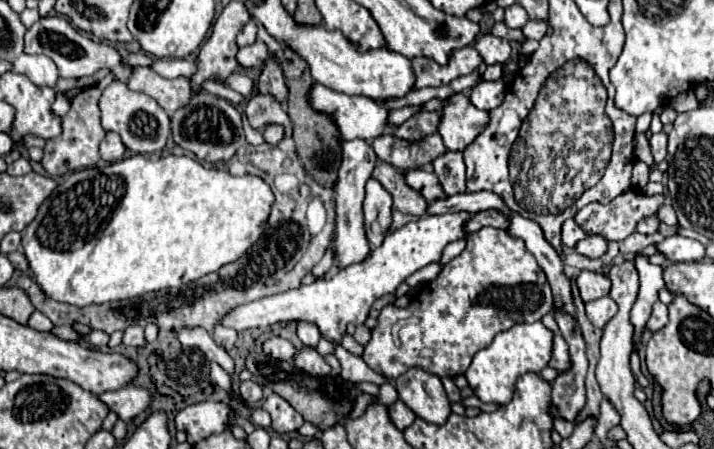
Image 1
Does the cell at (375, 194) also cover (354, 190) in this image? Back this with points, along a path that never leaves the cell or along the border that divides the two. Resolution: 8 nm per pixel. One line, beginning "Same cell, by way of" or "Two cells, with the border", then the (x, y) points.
Two cells, with the border (371, 177), (367, 181), (365, 187), (363, 213), (366, 236), (368, 242), (371, 244), (371, 247), (373, 248)

